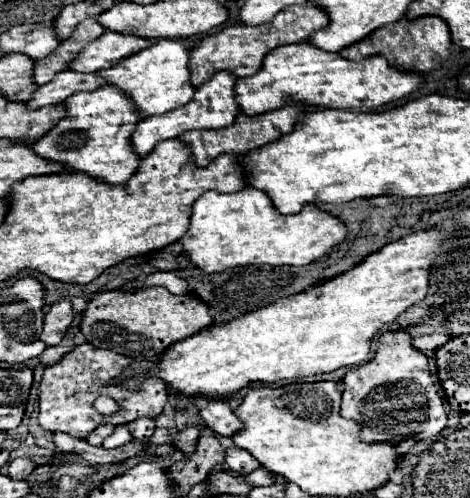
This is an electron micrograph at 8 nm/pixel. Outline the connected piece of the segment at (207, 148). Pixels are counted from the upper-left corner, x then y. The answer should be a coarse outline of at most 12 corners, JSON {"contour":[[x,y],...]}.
{"contour":[[305,106],[247,116],[221,130],[179,138],[207,166],[223,152],[243,156],[293,130]]}

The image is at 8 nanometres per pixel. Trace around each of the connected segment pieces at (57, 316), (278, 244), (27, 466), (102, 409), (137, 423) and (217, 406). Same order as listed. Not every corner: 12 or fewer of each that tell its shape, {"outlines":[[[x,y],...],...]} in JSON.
{"outlines":[[[61,298],[45,314],[41,340],[57,346],[65,338],[73,310]],[[209,190],[181,244],[213,274],[305,266],[345,238],[305,204],[281,216],[265,192]],[[29,458],[9,464],[11,480],[25,480],[35,464]],[[99,396],[95,408],[110,415],[119,410],[119,404],[111,398]],[[137,418],[129,424],[135,438],[147,440],[155,430],[153,418]],[[211,400],[201,418],[213,432],[233,436],[243,430],[225,400]]]}

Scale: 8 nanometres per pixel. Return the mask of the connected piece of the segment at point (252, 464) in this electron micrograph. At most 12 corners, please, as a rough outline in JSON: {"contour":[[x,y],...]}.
{"contour":[[239,446],[225,450],[231,472],[249,474],[261,468],[253,456]]}

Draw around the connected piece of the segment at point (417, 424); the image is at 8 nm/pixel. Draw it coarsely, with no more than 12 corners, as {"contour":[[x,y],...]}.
{"contour":[[405,330],[343,378],[341,416],[365,442],[447,424],[429,358]]}

